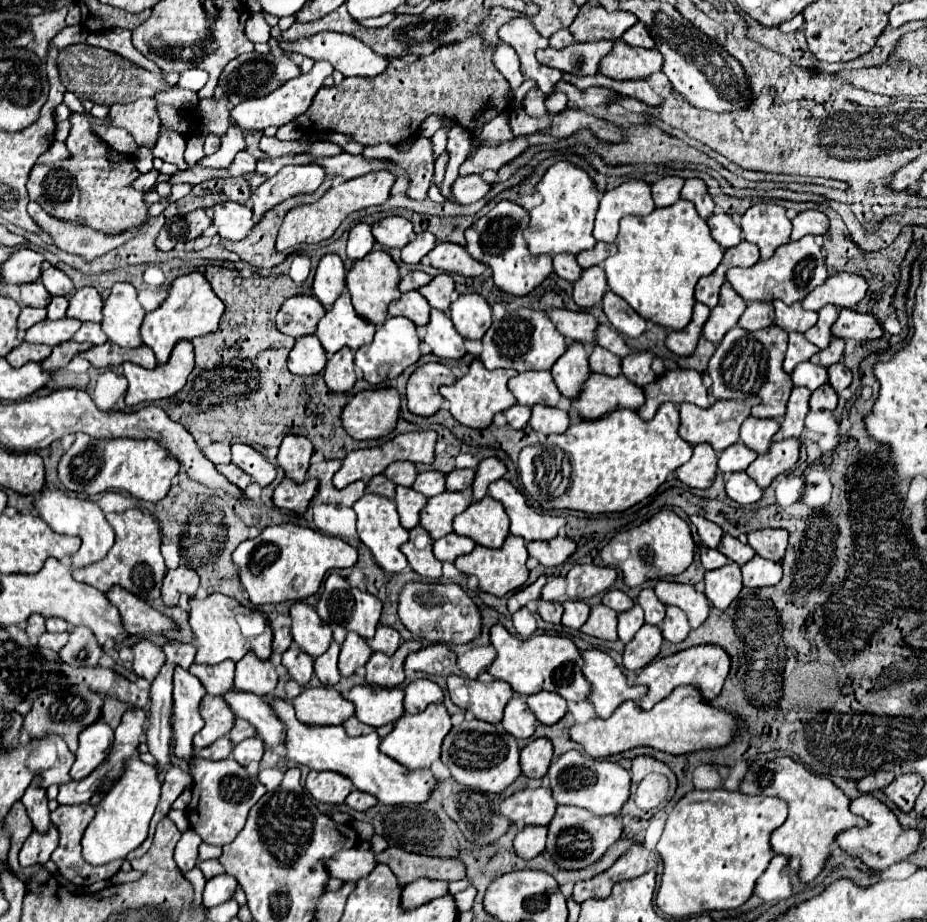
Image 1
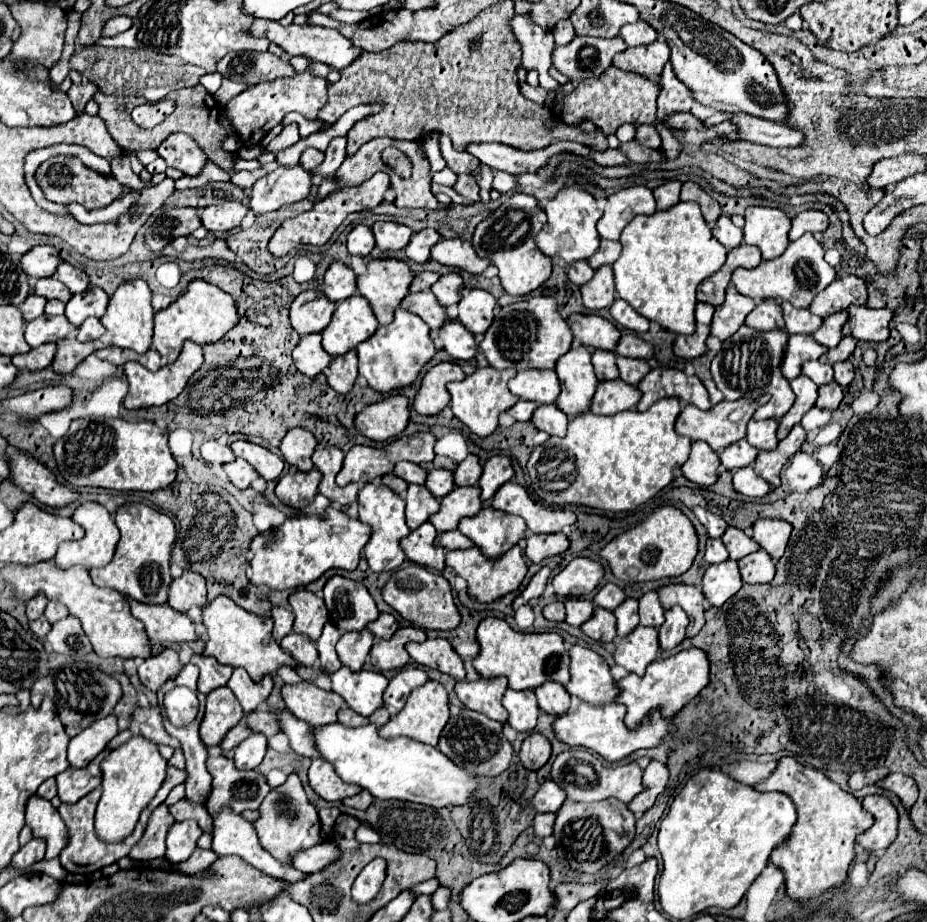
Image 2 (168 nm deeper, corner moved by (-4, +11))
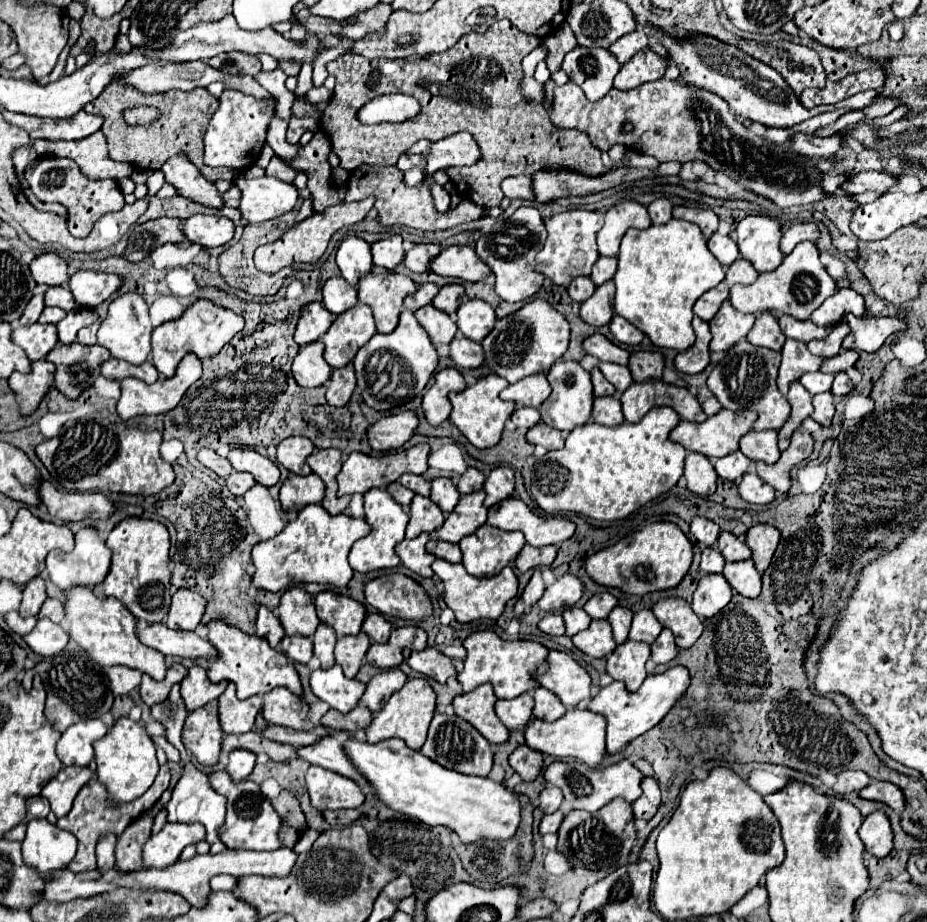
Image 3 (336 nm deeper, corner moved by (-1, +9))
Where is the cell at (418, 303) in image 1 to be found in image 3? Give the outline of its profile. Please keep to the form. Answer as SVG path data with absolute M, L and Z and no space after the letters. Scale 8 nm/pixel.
M432 304L420 308L418 312L414 312L416 320L422 324L422 328L428 332L428 336L432 338L432 342L440 342L440 344L450 344L456 336L456 324L452 322L452 318L446 312L434 310Z

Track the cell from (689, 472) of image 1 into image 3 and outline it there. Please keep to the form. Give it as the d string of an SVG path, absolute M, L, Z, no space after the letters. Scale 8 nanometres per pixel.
M688 452L686 466L684 466L684 478L690 492L698 496L710 496L716 492L718 474L708 458L696 452Z

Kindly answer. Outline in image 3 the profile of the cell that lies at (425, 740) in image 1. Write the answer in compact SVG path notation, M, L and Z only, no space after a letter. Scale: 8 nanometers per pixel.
M412 678L408 680L396 694L392 694L382 706L378 714L374 714L370 726L364 730L368 742L380 742L386 738L400 738L410 746L412 750L420 750L422 742L426 742L426 730L430 726L430 720L434 716L434 704L436 704L436 694L430 688L426 678Z

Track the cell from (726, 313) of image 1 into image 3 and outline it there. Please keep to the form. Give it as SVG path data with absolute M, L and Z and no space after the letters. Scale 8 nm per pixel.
M726 300L714 320L710 322L710 332L712 332L712 342L710 350L714 352L728 352L732 346L736 346L740 340L748 336L748 332L754 326L754 316L752 314L742 314L734 310L734 306Z

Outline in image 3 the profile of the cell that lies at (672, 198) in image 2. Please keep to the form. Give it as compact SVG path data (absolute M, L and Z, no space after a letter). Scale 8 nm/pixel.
M658 198L648 206L652 224L666 224L672 218L672 204L668 198Z

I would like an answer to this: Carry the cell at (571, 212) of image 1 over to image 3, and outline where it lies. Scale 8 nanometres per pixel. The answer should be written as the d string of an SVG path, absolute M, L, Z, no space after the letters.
M566 210L560 214L554 214L546 222L548 238L544 248L536 256L536 270L550 278L556 286L568 288L570 282L578 276L590 276L590 270L594 262L598 260L598 246L596 246L596 234L602 228L600 214L598 212L586 212L586 210Z

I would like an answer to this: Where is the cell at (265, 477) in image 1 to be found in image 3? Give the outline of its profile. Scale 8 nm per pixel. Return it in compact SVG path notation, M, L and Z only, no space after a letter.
M234 448L228 456L230 464L234 466L234 470L238 472L248 472L254 476L254 480L266 488L274 486L280 478L280 470L278 466L268 460L266 456L250 450L250 448Z

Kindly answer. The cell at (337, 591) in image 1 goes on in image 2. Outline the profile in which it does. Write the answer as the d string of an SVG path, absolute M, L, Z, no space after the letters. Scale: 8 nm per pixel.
M333 576L327 580L323 592L329 618L341 632L361 630L379 616L373 596L361 582Z

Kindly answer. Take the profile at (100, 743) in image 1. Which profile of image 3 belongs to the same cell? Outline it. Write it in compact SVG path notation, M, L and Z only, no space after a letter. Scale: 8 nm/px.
M102 720L76 722L62 732L62 738L56 746L56 756L62 760L62 766L88 766L94 758L92 742L102 738L108 732Z

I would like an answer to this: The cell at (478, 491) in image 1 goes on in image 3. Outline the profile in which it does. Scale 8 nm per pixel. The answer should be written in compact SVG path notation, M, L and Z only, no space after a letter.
M508 466L494 468L486 478L484 490L486 490L486 500L484 500L486 508L500 504L504 498L510 498L514 494L514 470Z

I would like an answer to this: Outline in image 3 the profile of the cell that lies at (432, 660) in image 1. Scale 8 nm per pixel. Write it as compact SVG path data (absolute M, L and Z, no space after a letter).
M424 648L420 652L404 650L404 660L408 666L428 678L434 678L436 682L444 684L450 676L456 676L456 670L452 666L452 660L438 652L436 648Z

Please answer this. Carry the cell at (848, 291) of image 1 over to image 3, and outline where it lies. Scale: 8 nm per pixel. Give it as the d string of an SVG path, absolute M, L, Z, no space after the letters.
M842 288L834 296L830 296L818 310L812 314L812 322L818 326L834 326L844 320L844 314L864 316L864 298L852 288Z

